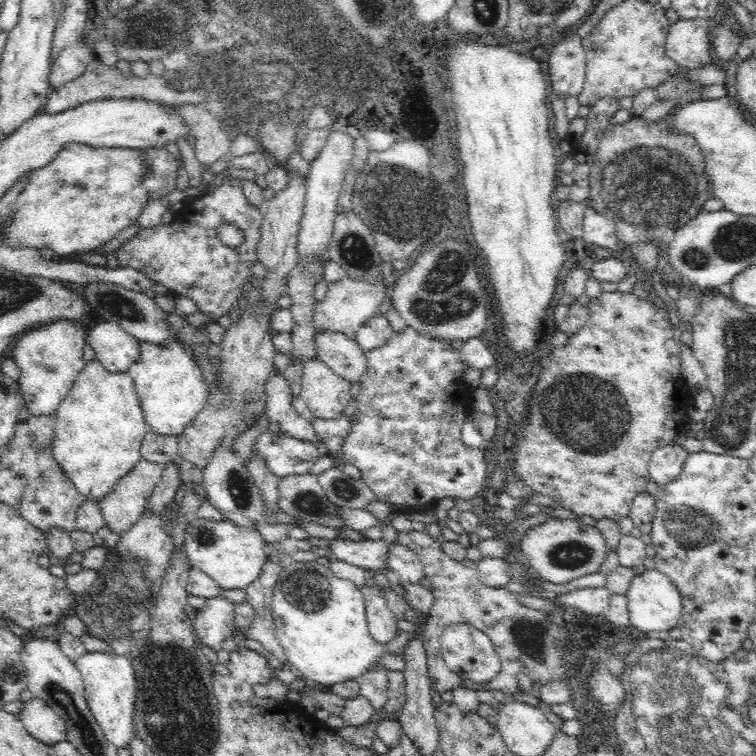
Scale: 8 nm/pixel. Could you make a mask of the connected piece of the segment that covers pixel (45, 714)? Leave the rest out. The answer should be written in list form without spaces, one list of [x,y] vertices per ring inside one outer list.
[[[34,697],[22,705],[16,715],[25,729],[44,744],[58,743],[65,738],[65,724],[42,699]]]

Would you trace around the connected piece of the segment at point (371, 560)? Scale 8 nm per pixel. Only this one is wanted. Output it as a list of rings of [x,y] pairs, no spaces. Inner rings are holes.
[[[335,537],[325,548],[330,560],[342,560],[364,570],[385,571],[388,542],[383,540],[353,541]]]

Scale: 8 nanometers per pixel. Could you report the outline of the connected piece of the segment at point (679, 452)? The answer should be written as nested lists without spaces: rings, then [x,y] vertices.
[[[676,444],[661,447],[652,452],[648,466],[648,473],[652,482],[660,486],[676,480],[682,472],[682,466],[684,466],[688,455],[686,449]]]

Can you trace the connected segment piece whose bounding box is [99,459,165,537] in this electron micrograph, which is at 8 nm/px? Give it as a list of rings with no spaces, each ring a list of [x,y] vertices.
[[[143,459],[127,475],[121,478],[117,488],[100,504],[104,525],[114,534],[122,536],[140,519],[144,506],[152,496],[152,490],[161,482],[164,465]]]

